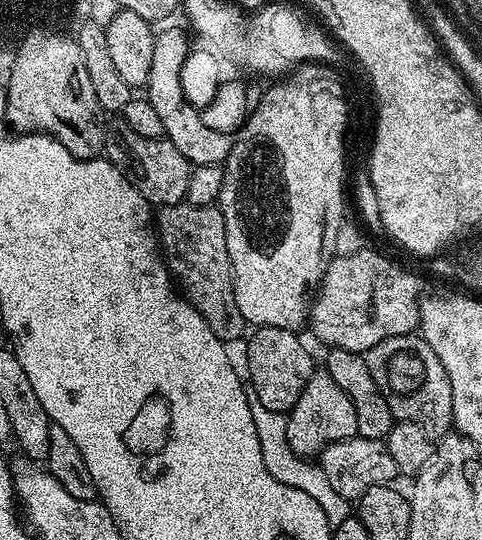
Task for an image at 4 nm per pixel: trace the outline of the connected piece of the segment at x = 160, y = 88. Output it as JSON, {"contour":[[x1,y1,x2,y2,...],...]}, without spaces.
{"contour":[[169,27,156,34,145,97,158,114,164,127,165,137,171,144,177,146,182,156,194,166,218,166,226,162,234,138,230,133,207,127,201,117,201,111,186,101,183,89,180,87,180,71,190,50,190,44,186,30,182,29]]}

